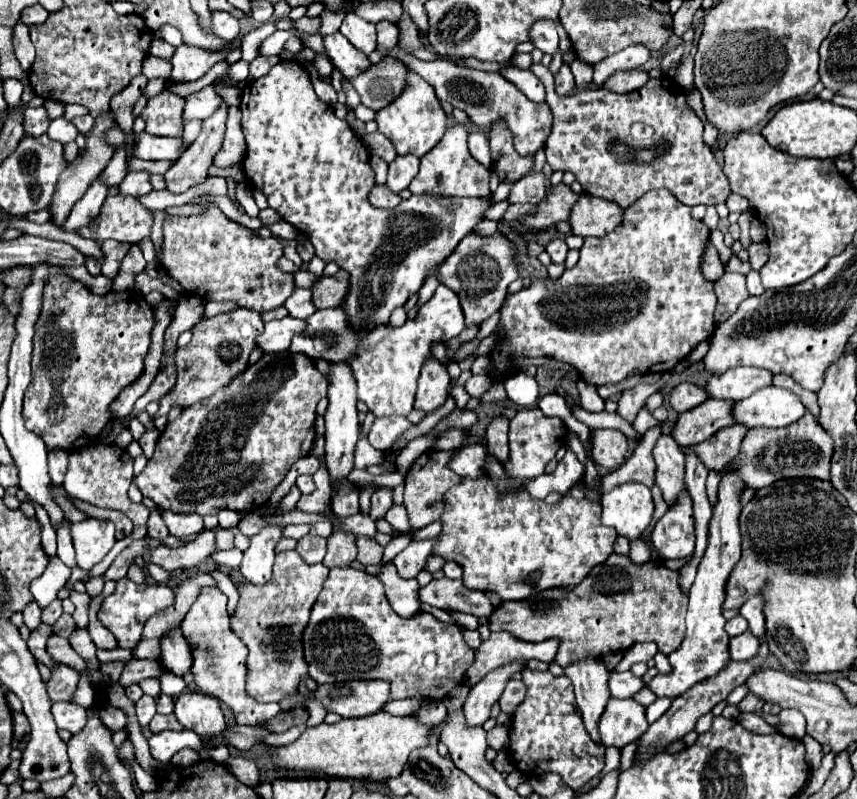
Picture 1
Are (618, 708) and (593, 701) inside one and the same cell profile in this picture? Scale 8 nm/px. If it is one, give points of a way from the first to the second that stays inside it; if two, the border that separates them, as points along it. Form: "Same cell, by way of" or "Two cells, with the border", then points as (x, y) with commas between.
Two cells, with the border (601, 742), (600, 734), (597, 732), (597, 722), (599, 721), (601, 712), (604, 712), (605, 706), (607, 705), (607, 702), (611, 699), (611, 697)

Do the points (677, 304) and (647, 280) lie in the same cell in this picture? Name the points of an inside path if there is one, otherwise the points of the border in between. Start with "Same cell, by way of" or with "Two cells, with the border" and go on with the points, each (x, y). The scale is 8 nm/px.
Same cell, by way of (676, 283)

